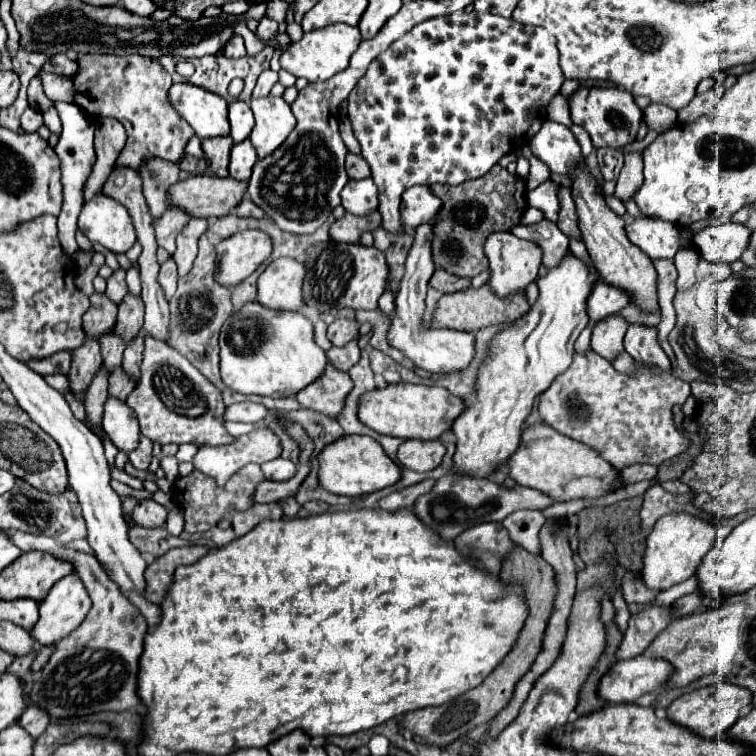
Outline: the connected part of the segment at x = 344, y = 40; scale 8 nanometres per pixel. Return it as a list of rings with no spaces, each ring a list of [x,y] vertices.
[[[332,24],[314,32],[306,32],[298,42],[284,48],[280,56],[280,66],[286,72],[294,74],[296,78],[306,78],[308,82],[322,82],[342,72],[348,66],[350,56],[356,52],[358,44],[360,44],[358,28],[352,28],[348,24]]]

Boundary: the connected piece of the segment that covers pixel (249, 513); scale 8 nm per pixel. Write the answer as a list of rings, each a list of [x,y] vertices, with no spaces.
[[[254,504],[244,512],[232,514],[232,528],[234,528],[236,536],[240,538],[240,536],[248,534],[262,520],[280,520],[282,516],[284,516],[284,512],[282,512],[280,504]]]

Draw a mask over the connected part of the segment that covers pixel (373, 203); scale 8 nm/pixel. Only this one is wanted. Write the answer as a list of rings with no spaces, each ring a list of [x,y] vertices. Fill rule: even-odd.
[[[372,178],[348,182],[348,186],[342,190],[342,206],[354,216],[366,216],[378,210],[378,190]]]

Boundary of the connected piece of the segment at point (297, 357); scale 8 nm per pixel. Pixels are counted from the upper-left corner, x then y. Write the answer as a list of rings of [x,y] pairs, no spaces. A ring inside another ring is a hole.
[[[258,302],[244,304],[222,326],[220,372],[224,384],[240,394],[286,398],[298,394],[324,374],[328,358],[314,342],[312,322],[300,312],[264,308]]]

